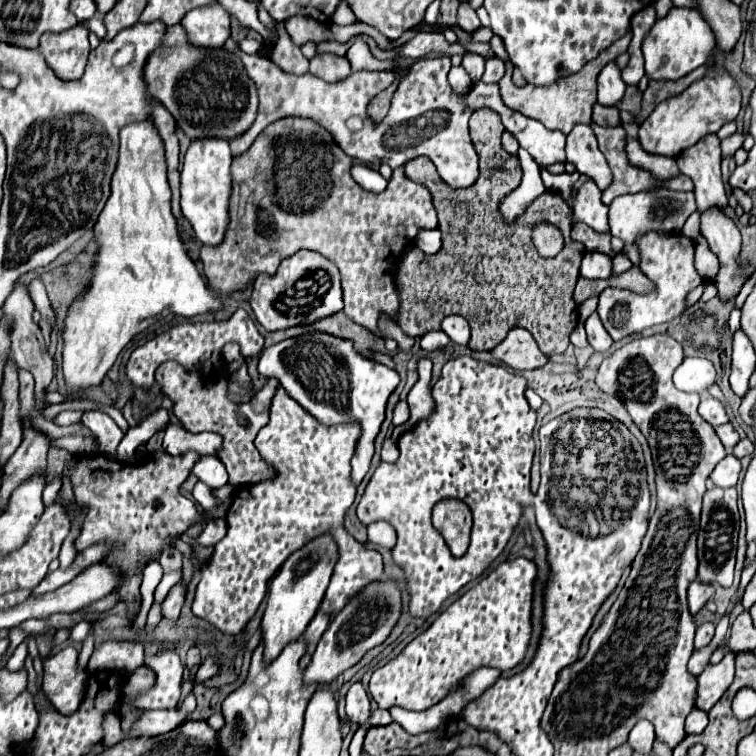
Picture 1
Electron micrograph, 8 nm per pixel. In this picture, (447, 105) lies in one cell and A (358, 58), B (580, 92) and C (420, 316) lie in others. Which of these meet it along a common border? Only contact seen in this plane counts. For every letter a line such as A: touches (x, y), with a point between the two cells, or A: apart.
A: touches (371, 69)
B: touches (526, 114)
C: touches (440, 176)

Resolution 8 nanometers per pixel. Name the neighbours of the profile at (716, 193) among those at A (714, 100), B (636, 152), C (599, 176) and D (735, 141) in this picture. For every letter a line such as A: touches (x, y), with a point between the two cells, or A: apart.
A: touches (695, 143)
B: touches (676, 165)
C: apart
D: touches (720, 149)

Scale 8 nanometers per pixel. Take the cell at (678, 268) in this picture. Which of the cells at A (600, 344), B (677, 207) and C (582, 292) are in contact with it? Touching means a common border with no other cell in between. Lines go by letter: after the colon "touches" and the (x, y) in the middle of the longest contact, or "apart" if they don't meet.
A: touches (604, 324)
B: touches (656, 231)
C: touches (602, 290)

